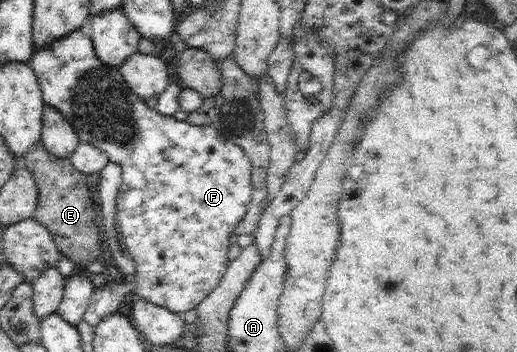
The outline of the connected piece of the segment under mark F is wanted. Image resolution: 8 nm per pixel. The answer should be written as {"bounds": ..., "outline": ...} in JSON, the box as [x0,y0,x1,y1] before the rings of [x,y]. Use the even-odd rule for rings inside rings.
{"bounds":[29,28,252,314],"outline":[[[80,28],[69,32],[66,36],[62,36],[56,42],[44,48],[34,48],[29,61],[36,73],[45,104],[53,106],[58,112],[61,112],[66,120],[69,120],[80,141],[88,142],[104,151],[109,156],[109,160],[118,164],[121,168],[121,187],[117,194],[117,222],[122,230],[126,248],[135,264],[134,280],[136,281],[136,288],[134,288],[134,293],[145,298],[148,302],[167,308],[172,312],[183,314],[186,310],[197,308],[202,299],[218,286],[230,262],[226,256],[230,245],[228,239],[235,231],[235,226],[244,218],[252,198],[250,157],[234,141],[222,136],[213,127],[192,125],[187,121],[179,122],[173,116],[164,116],[155,108],[150,109],[146,105],[146,100],[130,90],[118,67],[104,64],[96,56],[92,39],[84,35]]]}

